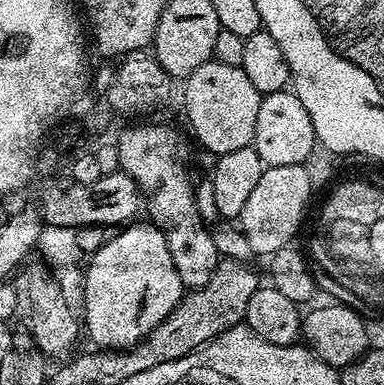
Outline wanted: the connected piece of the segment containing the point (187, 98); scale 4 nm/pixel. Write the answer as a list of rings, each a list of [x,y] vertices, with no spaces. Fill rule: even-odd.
[[[216,59],[198,65],[190,77],[183,80],[184,111],[196,139],[212,154],[219,157],[234,153],[234,149],[253,146],[254,125],[258,125],[258,105],[261,93],[254,89],[250,77],[241,67],[222,65]]]

